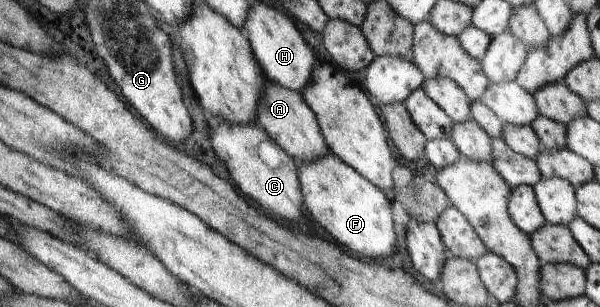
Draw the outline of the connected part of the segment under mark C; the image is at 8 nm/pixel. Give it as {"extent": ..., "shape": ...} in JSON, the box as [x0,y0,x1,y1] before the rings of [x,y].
{"extent":[209,117,304,220],"shape":[[[223,117],[213,118],[209,128],[209,140],[211,146],[215,150],[215,154],[229,166],[229,174],[233,176],[235,184],[239,186],[239,190],[249,196],[251,200],[255,200],[259,206],[263,206],[267,212],[279,214],[281,218],[287,220],[295,220],[299,216],[299,212],[304,212],[304,204],[302,203],[302,192],[298,177],[297,161],[289,156],[276,142],[273,140],[263,127],[259,126],[257,122],[248,123],[233,123],[225,120]]]}

